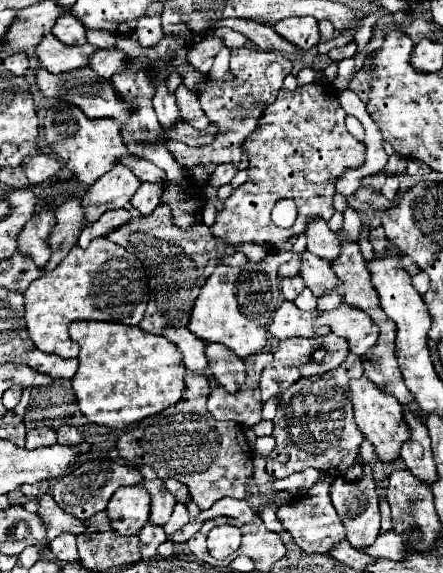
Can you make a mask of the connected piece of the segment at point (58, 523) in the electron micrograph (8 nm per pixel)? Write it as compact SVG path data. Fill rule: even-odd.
M42 495L40 497L40 509L38 509L38 515L42 517L44 525L46 525L46 531L48 531L48 539L54 539L58 537L60 533L74 533L74 535L80 535L86 531L86 521L80 521L72 515L68 515L66 511L62 511L56 501L52 499L52 495Z

